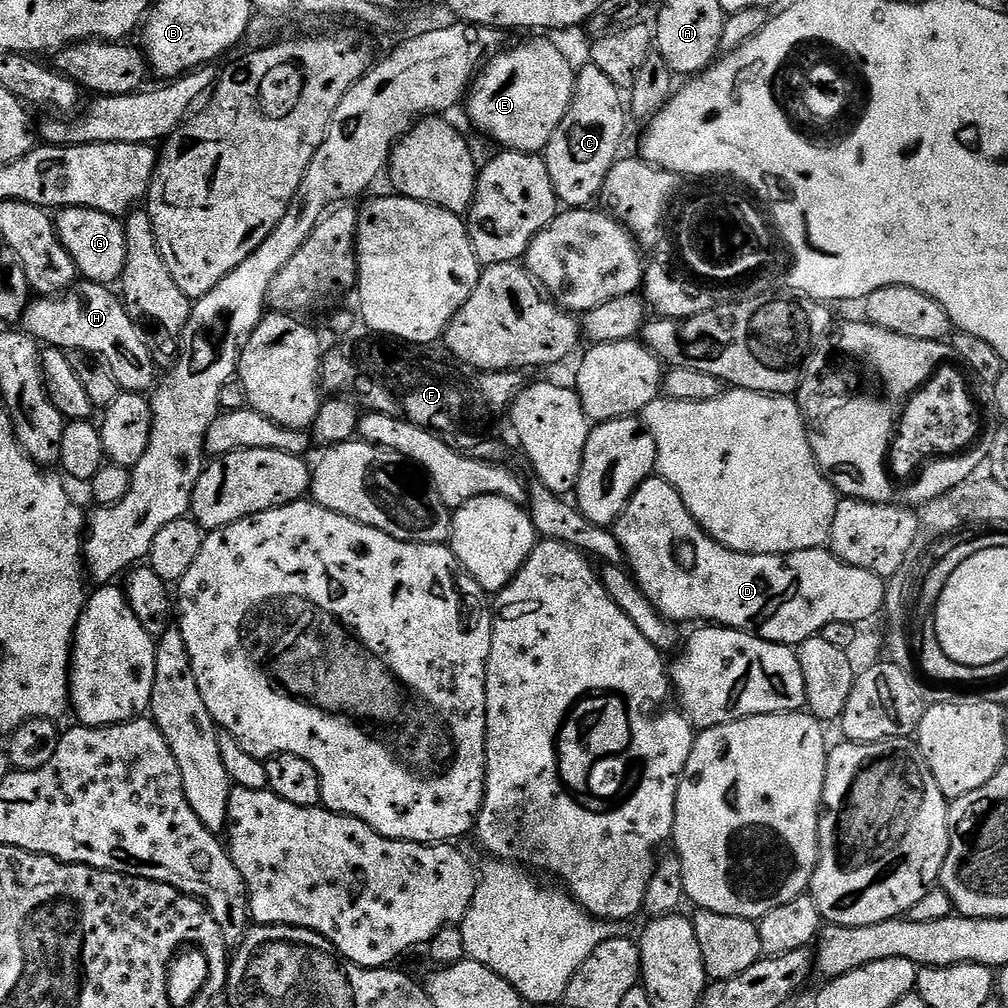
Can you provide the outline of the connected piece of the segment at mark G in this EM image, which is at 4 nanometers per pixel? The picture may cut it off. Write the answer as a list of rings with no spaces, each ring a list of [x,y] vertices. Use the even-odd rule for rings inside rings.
[[[61,208],[55,217],[56,236],[74,258],[77,273],[85,281],[112,286],[123,277],[126,266],[126,234],[123,223],[102,210]]]

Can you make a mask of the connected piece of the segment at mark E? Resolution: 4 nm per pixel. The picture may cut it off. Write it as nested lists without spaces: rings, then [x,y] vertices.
[[[528,40],[497,51],[476,73],[466,97],[472,124],[501,149],[543,153],[558,122],[566,118],[576,85],[576,72],[564,52],[548,40]]]

